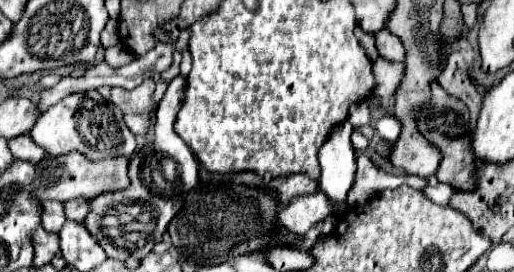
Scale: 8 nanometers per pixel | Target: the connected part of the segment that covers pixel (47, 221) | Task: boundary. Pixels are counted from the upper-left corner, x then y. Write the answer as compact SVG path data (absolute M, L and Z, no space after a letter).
M42 201L44 205L44 213L42 213L42 227L46 231L52 233L60 233L60 229L64 227L66 213L64 213L64 205L60 201Z

